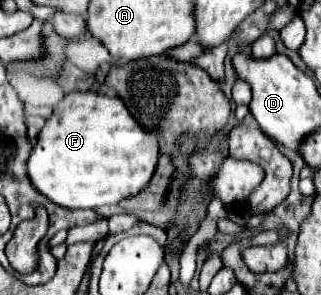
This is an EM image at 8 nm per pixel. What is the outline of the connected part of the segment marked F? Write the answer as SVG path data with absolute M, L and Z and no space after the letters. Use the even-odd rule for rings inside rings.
M96 91L68 93L56 107L54 115L46 121L38 141L28 159L28 175L34 187L56 205L68 209L94 209L102 205L116 205L130 195L140 193L152 179L160 157L158 137L144 131L132 117L128 107L118 95L98 95Z

